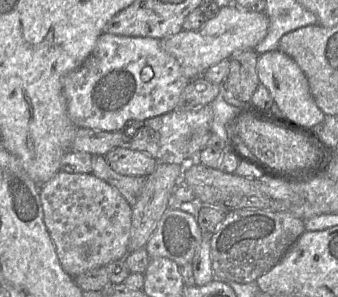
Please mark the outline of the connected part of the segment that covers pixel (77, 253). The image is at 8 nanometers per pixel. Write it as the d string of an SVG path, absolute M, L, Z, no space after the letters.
M59 171L50 181L39 184L44 222L55 246L61 266L71 277L109 263L124 259L130 241L132 207L117 189L91 173Z

